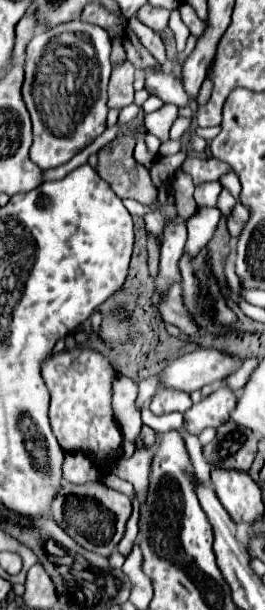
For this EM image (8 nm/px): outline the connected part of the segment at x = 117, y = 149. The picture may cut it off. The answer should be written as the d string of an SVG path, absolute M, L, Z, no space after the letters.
M119 134L99 150L97 170L119 198L133 198L141 204L151 204L157 198L157 186L151 182L149 168L133 158L133 148L135 138Z

